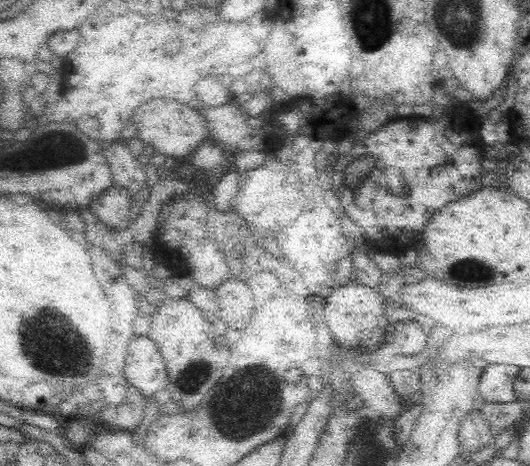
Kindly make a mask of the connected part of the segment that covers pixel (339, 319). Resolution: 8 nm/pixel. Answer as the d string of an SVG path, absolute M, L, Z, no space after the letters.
M349 282L335 288L325 300L323 307L323 328L349 349L360 350L368 348L373 352L383 344L385 331L391 317L387 314L388 302L383 298L378 288L364 286L358 282Z

